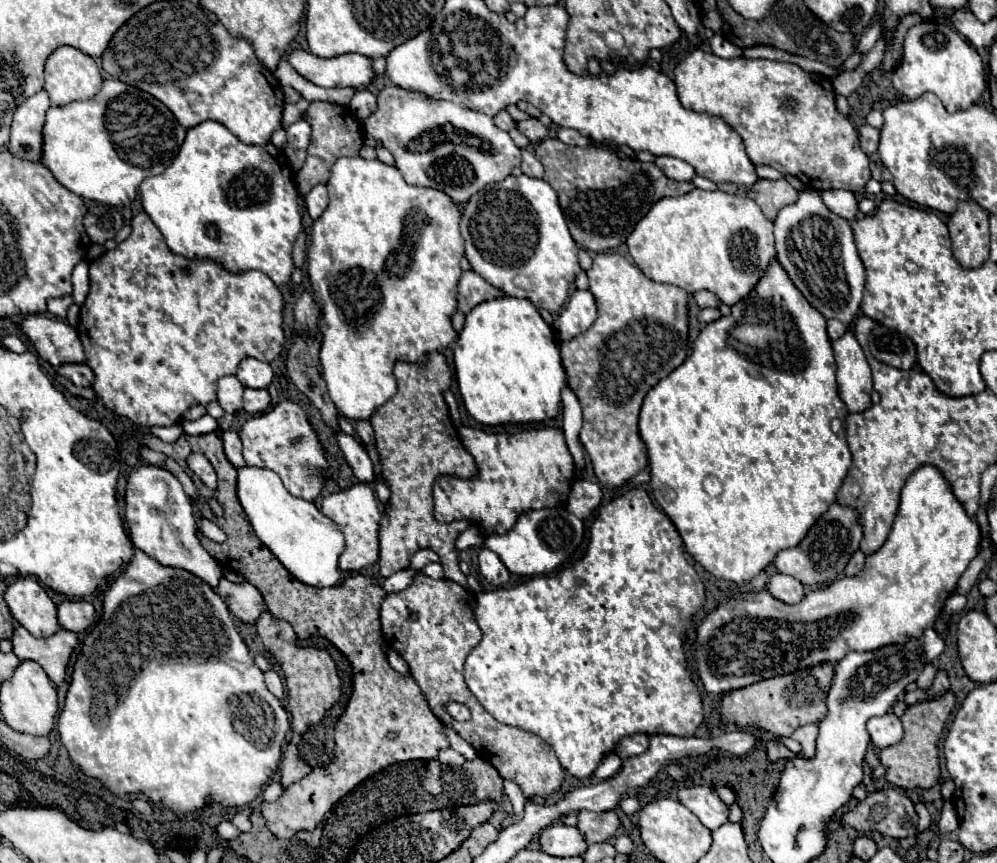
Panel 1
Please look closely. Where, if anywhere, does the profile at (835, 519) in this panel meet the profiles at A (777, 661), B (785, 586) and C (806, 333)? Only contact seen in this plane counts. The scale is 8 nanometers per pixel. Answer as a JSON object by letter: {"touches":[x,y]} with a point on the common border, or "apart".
{"A":{"touches":[826,583]},"B":{"touches":[795,578]},"C":{"touches":[806,533]}}

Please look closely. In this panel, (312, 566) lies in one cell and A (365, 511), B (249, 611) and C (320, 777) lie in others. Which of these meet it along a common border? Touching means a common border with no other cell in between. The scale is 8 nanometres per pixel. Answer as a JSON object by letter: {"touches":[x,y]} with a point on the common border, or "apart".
{"A":{"touches":[341,533]},"B":"apart","C":{"touches":[268,547]}}

